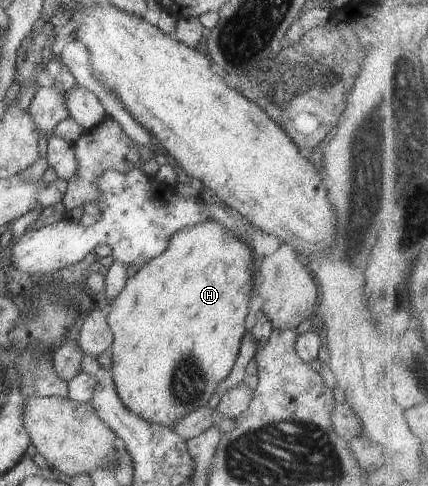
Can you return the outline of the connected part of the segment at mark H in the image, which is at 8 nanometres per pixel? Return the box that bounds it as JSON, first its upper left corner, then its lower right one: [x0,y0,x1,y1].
[105,219,254,428]

